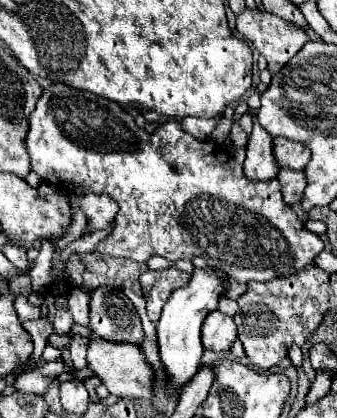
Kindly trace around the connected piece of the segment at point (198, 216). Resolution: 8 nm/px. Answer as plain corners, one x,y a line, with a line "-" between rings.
50,84
40,100
36,102
36,108
30,116
30,128
28,128
28,134
26,134
26,148
28,148
28,154
30,154
30,166
32,170
40,176
42,182
50,182
52,186
56,186
58,190
68,190
72,188
74,192
86,192
86,194
108,194
112,196
120,210
114,218
114,232
104,238
98,246
96,246
96,254
98,256
124,256
124,258
130,258
134,262
140,262
140,264
146,264
152,256
162,256
166,258
170,264
178,262
178,260
192,260
194,254
196,256
202,256
206,258
208,266
212,266
214,270
226,274
226,282
238,282
238,284
248,284
252,280
272,280
272,278
278,278
278,276
292,276
296,274
298,270
302,270
304,266
312,264
314,256
320,254
320,238
312,232
308,232
304,228
304,224
298,220
296,212
284,204
282,200
282,194
280,194
280,186
278,186
278,180
270,180
270,182
262,182
262,184
250,184
246,178
244,178
244,172
242,172
242,164
238,164
234,158
230,158
230,152
222,150
224,146
216,144
214,140
196,140
192,134
188,134
176,120
168,120
166,124
160,124
154,132
148,132
146,128
138,126
134,116
130,112
126,112
120,104
112,102
112,100
104,100
102,96
96,96
92,92
84,92
84,90
76,90
76,88
70,88
66,84

